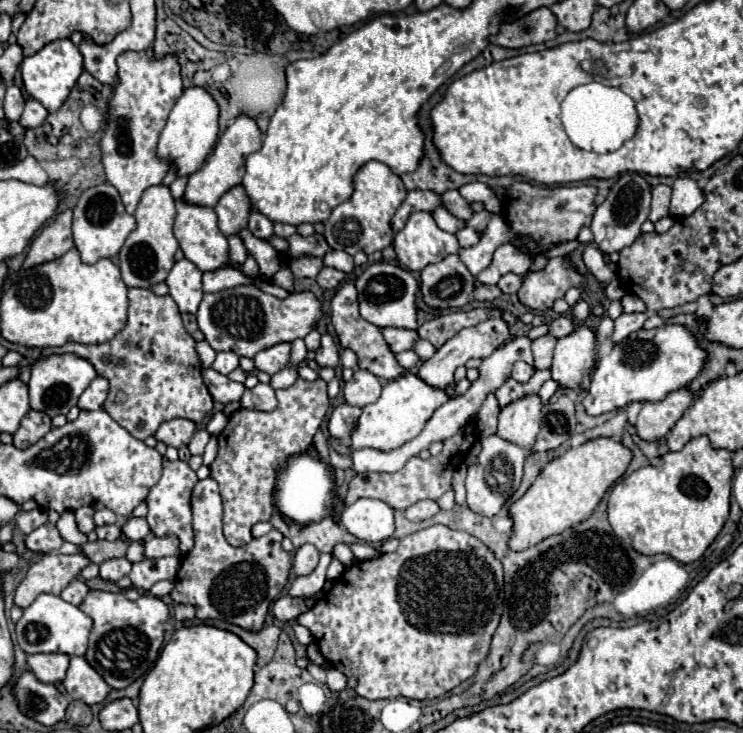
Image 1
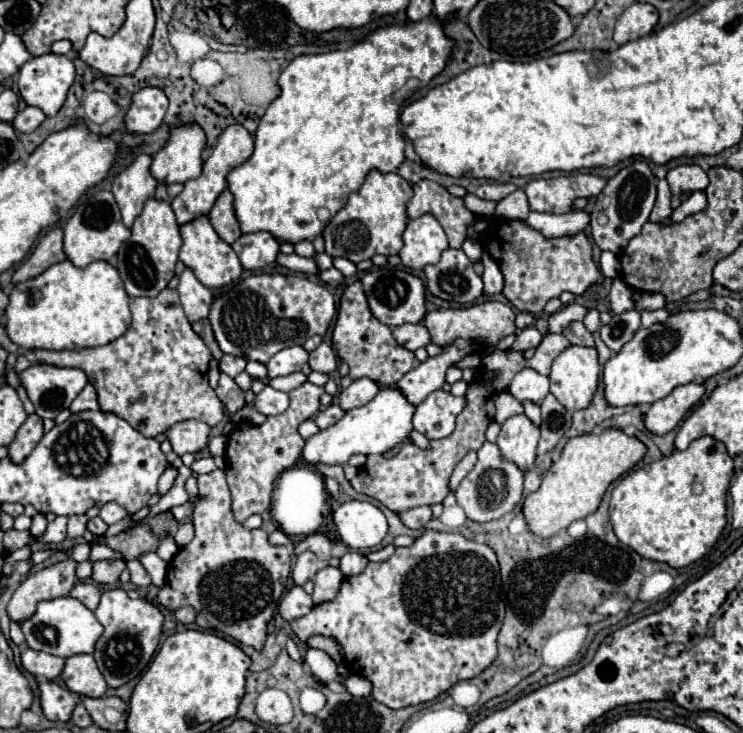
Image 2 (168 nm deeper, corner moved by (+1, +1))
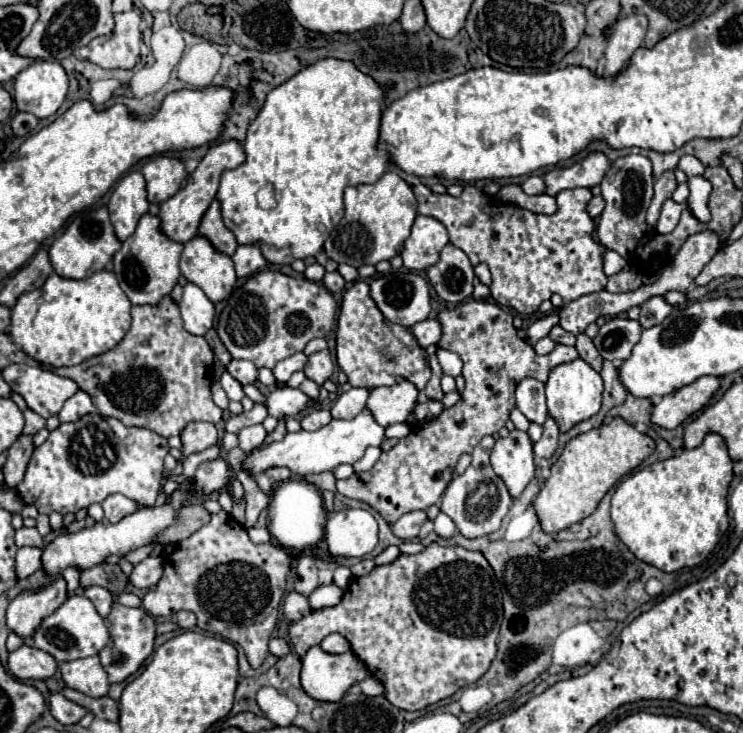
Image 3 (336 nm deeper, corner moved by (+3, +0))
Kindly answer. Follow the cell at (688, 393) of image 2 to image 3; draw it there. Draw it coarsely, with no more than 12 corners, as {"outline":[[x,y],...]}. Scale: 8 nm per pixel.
{"outline":[[703,376],[663,396],[651,422],[667,430],[709,404],[719,378]]}

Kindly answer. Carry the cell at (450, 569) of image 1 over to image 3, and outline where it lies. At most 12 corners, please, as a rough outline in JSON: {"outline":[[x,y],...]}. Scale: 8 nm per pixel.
{"outline":[[429,544],[289,626],[401,710],[479,680],[503,620],[481,552]]}

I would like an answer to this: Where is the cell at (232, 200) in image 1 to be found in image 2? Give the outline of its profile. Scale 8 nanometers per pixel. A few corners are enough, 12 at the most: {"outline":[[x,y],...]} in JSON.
{"outline":[[229,189],[217,197],[209,221],[225,243],[241,237]]}

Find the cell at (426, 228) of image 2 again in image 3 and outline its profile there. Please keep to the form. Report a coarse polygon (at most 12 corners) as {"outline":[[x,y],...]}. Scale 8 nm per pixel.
{"outline":[[417,216],[403,266],[427,270],[449,242],[445,226]]}

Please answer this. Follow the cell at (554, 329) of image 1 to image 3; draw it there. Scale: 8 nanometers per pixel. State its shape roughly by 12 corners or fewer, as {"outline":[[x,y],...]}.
{"outline":[[587,334],[577,336],[579,356],[597,372],[603,358]]}

